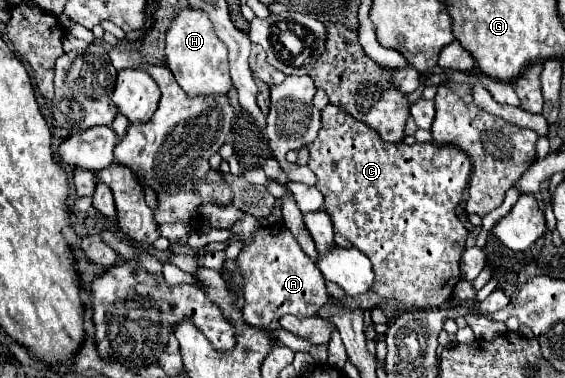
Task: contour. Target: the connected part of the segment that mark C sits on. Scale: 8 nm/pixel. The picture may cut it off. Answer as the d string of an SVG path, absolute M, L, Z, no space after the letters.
M325 106L323 126L313 144L307 144L309 150L309 168L317 176L317 190L325 198L325 212L331 216L335 230L345 236L355 248L367 254L375 268L375 284L371 292L361 302L343 302L351 308L373 308L383 298L395 298L405 306L417 308L435 308L445 304L455 284L461 280L459 260L463 246L453 246L455 242L465 244L467 230L459 222L455 208L463 198L463 190L471 178L471 160L469 156L449 144L413 144L407 146L383 142L369 126L351 118L345 110L335 106Z

